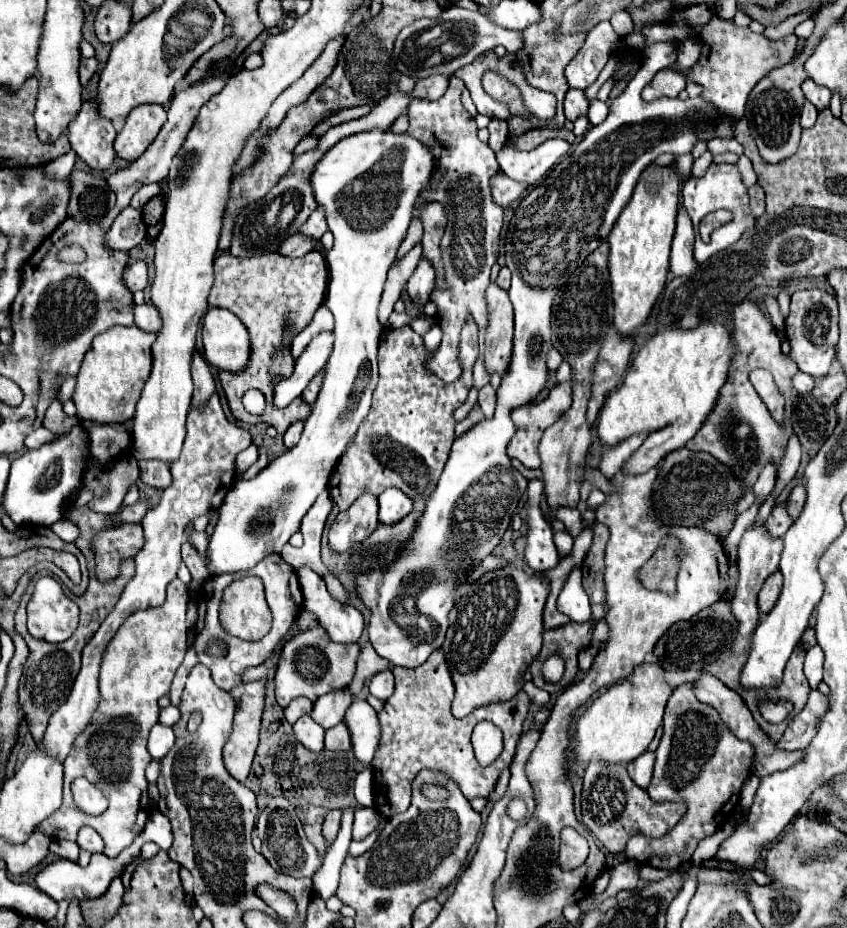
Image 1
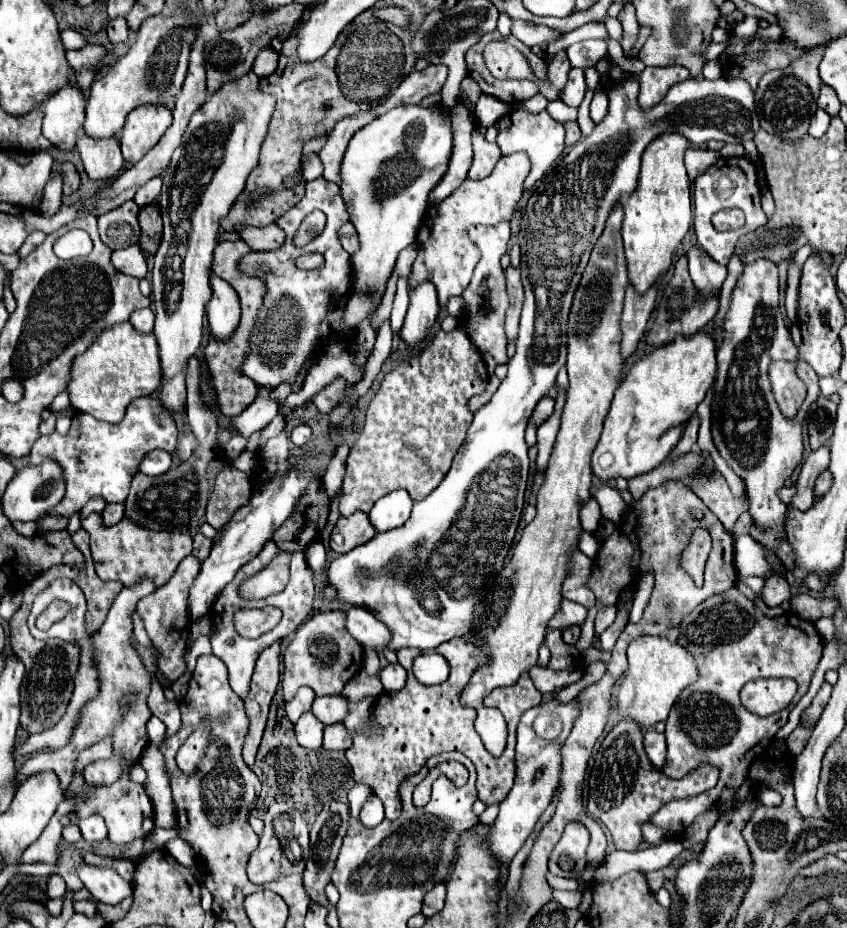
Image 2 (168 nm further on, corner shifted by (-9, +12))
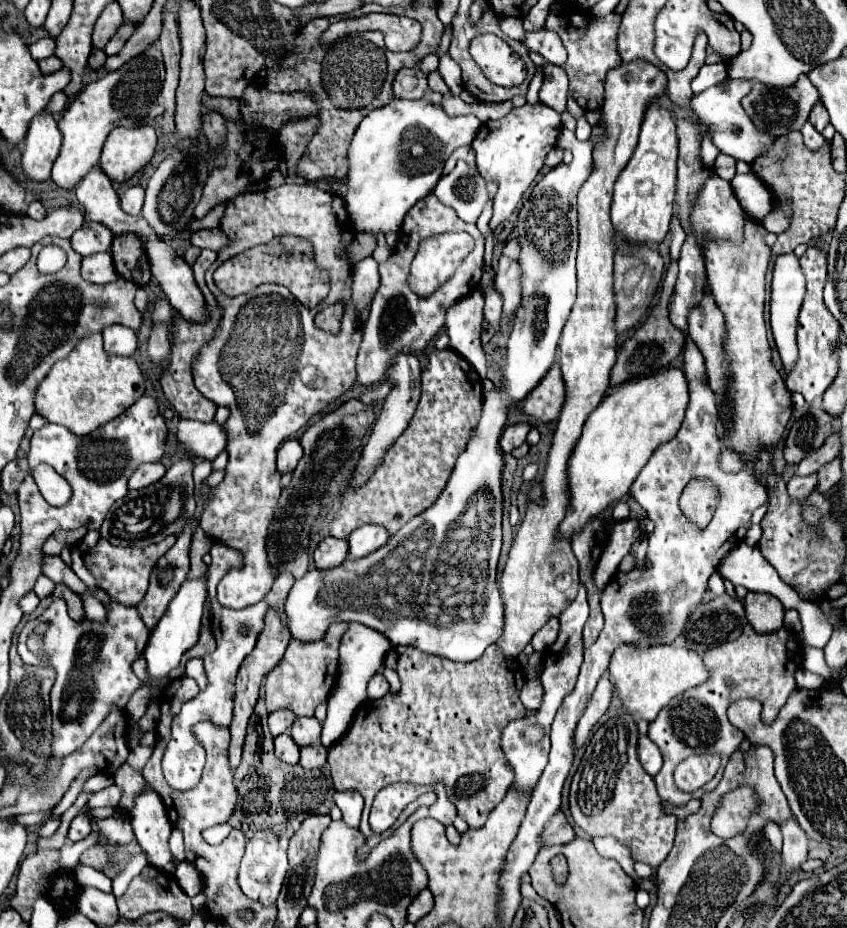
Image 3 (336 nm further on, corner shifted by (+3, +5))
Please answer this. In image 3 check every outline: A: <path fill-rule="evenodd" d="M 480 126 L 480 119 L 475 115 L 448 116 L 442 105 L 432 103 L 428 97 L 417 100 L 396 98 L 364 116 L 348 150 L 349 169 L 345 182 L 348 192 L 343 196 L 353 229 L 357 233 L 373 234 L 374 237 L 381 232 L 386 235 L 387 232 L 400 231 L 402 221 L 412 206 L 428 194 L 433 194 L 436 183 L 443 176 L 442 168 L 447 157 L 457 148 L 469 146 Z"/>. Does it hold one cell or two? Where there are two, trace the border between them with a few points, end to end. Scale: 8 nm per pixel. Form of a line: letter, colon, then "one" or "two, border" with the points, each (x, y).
A: one

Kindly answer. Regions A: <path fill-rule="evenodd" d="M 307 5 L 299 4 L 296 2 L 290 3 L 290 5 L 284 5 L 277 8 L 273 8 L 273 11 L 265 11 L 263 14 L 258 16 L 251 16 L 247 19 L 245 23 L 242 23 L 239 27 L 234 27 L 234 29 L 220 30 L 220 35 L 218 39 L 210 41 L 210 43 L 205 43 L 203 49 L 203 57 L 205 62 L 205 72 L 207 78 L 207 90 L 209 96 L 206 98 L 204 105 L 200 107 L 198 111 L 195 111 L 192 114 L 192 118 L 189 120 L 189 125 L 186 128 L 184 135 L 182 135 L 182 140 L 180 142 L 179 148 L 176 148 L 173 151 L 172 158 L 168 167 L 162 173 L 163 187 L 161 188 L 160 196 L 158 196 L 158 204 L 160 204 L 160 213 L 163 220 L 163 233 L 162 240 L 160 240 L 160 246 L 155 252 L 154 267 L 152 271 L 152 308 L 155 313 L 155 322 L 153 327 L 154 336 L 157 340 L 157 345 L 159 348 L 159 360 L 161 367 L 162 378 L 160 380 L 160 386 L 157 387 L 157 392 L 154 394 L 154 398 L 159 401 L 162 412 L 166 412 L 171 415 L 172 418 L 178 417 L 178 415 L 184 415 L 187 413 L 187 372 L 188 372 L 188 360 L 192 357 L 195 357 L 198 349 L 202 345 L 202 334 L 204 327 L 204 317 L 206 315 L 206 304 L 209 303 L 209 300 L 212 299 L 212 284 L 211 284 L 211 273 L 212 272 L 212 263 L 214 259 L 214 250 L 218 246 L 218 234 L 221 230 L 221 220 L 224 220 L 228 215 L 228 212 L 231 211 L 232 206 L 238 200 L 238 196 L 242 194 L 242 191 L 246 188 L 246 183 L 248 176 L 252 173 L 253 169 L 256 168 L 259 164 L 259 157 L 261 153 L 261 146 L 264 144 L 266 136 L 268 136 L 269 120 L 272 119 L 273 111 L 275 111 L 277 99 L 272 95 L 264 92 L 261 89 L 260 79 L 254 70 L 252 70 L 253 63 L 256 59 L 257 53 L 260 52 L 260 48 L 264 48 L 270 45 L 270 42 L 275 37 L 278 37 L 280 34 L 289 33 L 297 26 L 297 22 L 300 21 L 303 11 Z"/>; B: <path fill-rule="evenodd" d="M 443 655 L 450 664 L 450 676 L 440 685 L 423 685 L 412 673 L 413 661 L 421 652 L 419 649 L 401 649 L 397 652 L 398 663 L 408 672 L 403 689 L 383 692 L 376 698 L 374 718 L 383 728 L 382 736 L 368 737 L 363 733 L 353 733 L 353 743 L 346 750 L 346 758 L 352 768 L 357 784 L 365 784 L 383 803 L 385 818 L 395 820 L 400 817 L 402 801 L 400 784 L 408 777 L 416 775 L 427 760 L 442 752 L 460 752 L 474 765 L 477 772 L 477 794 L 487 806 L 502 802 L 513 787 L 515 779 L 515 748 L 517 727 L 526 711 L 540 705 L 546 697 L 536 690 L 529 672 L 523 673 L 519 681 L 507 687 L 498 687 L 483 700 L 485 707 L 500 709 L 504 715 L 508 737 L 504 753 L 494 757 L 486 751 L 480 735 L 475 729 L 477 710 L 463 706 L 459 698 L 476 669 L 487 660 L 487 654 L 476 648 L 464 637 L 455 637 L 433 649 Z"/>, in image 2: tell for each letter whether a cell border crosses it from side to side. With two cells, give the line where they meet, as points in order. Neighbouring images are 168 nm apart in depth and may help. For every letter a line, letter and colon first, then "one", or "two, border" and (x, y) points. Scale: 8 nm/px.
A: two, border (251, 70), (249, 69), (235, 79), (224, 82), (209, 94)
B: one

